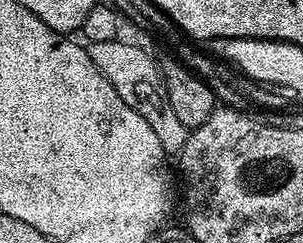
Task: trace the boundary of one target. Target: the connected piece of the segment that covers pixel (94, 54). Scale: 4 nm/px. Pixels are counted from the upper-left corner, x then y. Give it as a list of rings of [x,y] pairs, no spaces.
[[[121,38],[114,42],[88,44],[90,58],[94,62],[94,66],[98,66],[98,70],[102,70],[102,74],[110,82],[110,86],[114,86],[114,90],[118,90],[122,102],[126,102],[126,106],[138,110],[138,114],[142,114],[142,118],[146,118],[146,122],[150,122],[150,126],[154,126],[154,134],[158,134],[158,142],[162,142],[164,153],[178,154],[184,149],[190,129],[182,126],[182,122],[178,122],[178,118],[170,106],[170,98],[166,98],[166,86],[160,73],[157,57],[152,57],[146,49],[139,48],[136,44],[127,44],[126,40]]]

